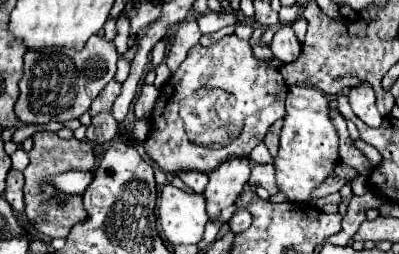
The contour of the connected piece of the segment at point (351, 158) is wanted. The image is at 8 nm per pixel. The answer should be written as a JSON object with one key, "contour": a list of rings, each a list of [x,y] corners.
{"contour":[[[330,108],[329,113],[339,136],[339,153],[342,163],[354,168],[358,174],[368,176],[374,166],[370,166],[368,159],[354,146],[348,134],[345,119],[335,109]]]}

